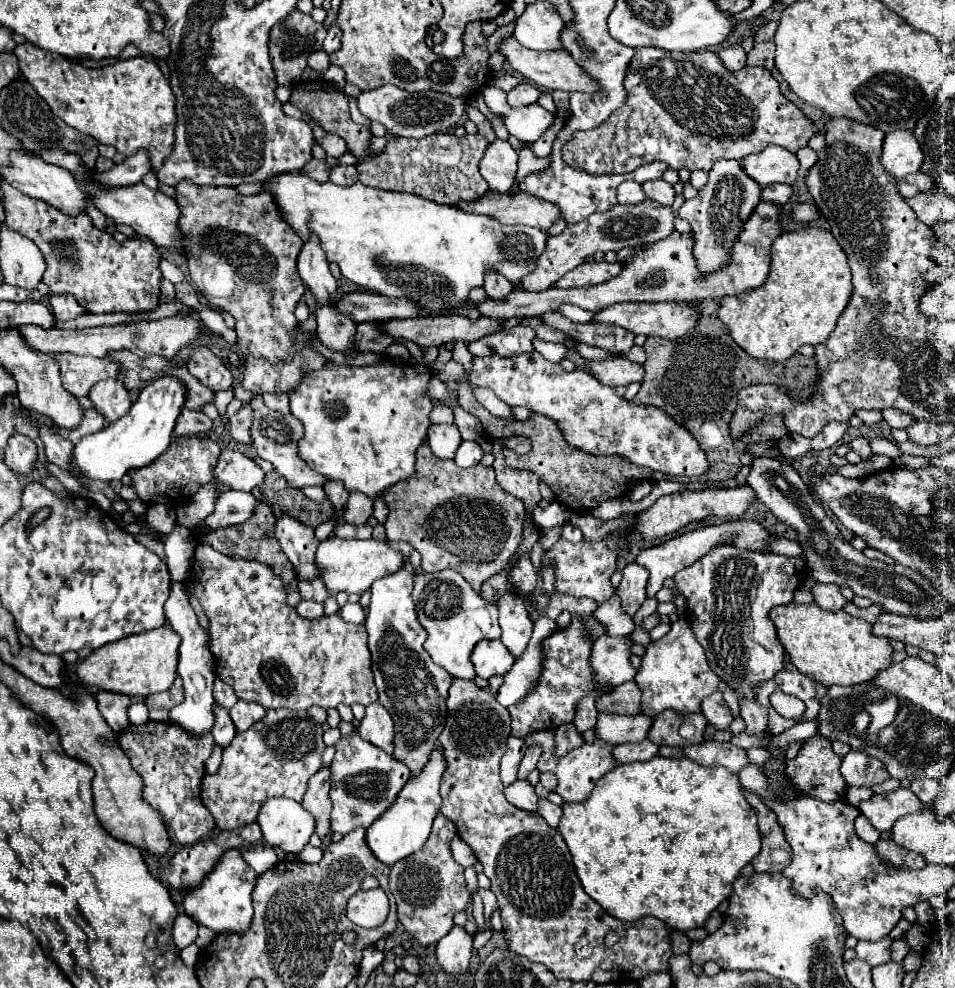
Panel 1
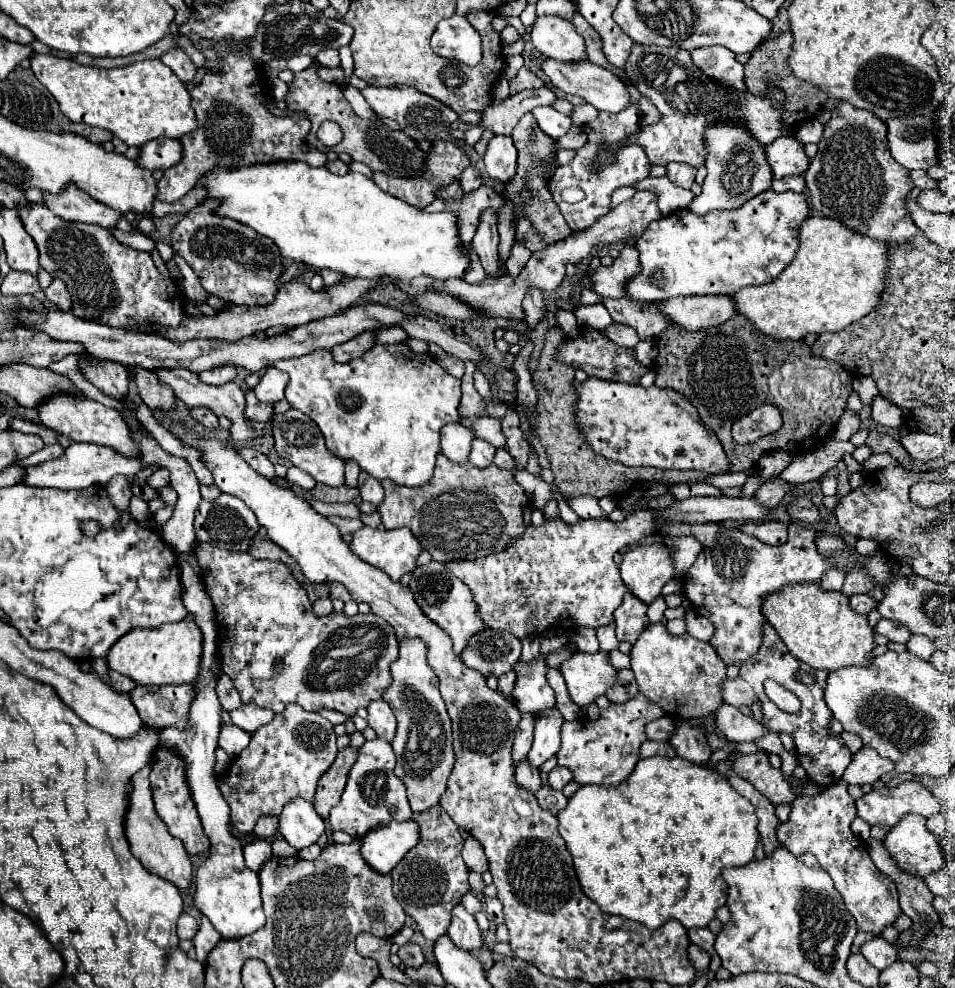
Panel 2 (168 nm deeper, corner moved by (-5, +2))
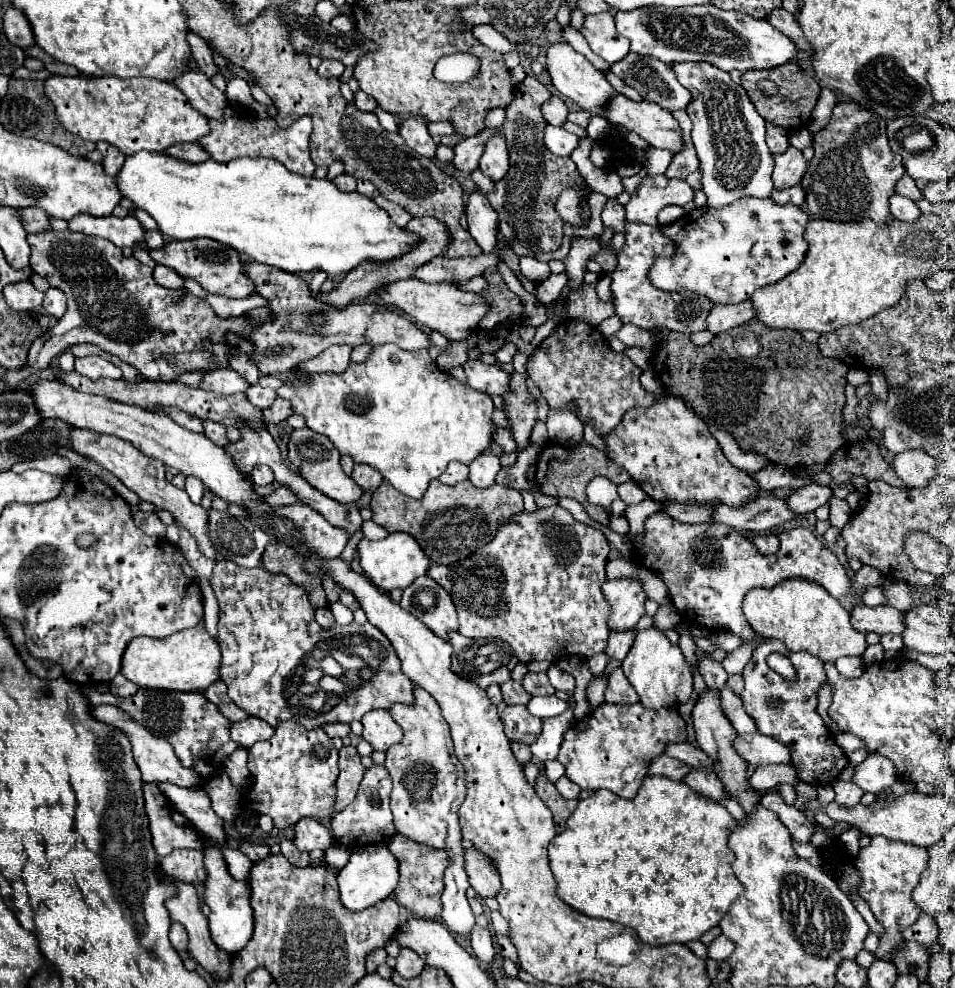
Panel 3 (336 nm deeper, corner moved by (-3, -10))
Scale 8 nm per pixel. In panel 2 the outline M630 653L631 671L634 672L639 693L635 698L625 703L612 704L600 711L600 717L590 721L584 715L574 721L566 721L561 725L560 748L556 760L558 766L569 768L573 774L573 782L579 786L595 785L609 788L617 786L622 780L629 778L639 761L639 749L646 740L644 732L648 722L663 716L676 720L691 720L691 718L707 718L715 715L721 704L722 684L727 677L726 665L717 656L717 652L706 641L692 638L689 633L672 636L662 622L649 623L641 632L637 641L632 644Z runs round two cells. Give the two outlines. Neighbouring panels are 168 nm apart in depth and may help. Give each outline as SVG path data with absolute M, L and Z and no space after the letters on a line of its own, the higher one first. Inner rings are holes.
M662 622L649 623L632 644L631 671L639 693L676 720L707 718L715 715L721 704L722 684L727 677L726 665L706 641L692 638L689 633L672 636Z
M641 693L625 703L612 704L600 711L600 717L590 721L584 715L561 725L560 748L556 760L558 766L569 768L573 782L579 786L595 785L609 788L629 778L639 761L639 749L646 740L644 732L648 722L665 715L662 708L647 700Z

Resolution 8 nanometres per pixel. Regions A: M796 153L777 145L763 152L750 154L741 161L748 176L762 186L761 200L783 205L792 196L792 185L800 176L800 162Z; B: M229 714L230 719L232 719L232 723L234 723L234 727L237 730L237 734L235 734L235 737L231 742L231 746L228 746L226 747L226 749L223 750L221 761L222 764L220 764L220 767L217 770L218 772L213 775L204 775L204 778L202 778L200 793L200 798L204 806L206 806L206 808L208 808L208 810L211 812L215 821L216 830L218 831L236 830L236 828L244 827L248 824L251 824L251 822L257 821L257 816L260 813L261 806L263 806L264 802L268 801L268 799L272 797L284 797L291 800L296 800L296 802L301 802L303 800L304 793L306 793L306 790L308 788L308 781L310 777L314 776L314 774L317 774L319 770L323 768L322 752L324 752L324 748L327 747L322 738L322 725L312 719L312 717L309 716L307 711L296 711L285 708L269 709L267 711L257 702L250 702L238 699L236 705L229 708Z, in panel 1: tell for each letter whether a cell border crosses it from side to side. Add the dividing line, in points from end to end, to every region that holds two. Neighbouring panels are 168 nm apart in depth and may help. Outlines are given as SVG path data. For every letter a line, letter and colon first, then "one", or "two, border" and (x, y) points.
A: two, border (791, 185), (789, 183), (775, 182), (766, 185), (763, 189)
B: two, border (266, 710), (265, 714), (254, 724), (243, 731), (237, 732)

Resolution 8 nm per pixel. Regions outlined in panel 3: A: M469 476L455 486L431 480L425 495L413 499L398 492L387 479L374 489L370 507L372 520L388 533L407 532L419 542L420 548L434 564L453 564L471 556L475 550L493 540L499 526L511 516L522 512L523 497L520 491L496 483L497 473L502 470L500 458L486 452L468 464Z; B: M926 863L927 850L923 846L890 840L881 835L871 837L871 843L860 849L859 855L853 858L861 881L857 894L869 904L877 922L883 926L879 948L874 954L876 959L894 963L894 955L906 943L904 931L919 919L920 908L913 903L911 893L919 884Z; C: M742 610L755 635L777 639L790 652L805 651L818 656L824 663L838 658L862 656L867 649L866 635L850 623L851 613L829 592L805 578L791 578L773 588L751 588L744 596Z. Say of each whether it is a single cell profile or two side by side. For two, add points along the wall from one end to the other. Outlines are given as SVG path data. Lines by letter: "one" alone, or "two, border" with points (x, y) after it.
A: two, border (468, 478), (478, 488), (485, 488), (492, 483), (496, 483)
B: one
C: one

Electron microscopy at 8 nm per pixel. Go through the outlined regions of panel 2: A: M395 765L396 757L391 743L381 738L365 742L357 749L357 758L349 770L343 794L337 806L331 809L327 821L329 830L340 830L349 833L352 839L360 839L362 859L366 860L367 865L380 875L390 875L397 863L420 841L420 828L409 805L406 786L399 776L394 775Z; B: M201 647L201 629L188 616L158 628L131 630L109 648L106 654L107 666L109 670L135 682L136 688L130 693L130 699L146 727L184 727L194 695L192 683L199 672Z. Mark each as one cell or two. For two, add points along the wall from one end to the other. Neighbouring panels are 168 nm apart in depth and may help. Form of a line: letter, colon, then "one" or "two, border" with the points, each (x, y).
A: two, border (414, 818), (394, 819), (387, 823), (380, 823), (371, 827), (359, 838)
B: two, border (191, 683), (163, 684), (136, 685)

